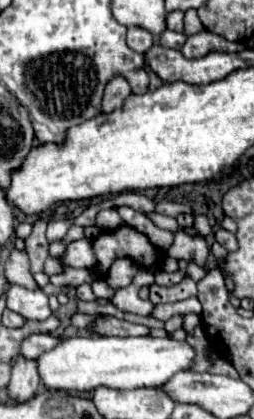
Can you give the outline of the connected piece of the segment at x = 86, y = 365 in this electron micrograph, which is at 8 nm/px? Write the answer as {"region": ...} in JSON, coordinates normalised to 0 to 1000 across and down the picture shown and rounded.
{"region":[[[280,804],[154,857],[154,895],[193,928],[350,933],[382,924],[539,928],[634,924],[697,885],[736,885],[768,866],[768,833],[736,814],[665,804]]]}

